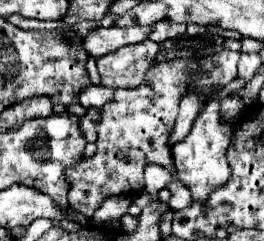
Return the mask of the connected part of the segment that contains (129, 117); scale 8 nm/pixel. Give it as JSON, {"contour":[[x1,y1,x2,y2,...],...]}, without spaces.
{"contour":[[180,58,180,60,170,60,170,62,158,62,152,72,144,78,144,84,140,88,130,88,130,90,116,90,114,102,108,102,100,114,100,124,98,124,98,152,96,156,82,160,76,168,68,168,66,176,70,182,70,192,68,192,68,202,70,208,84,214,86,218,92,218,92,214,100,208,100,204,108,196,132,196,142,190,144,186,144,166,148,164,160,164,166,168,172,168,172,154,168,148,168,138,174,126,174,120,178,116,178,104,182,100,184,88,190,80,190,74,196,74,200,68,198,58]]}

